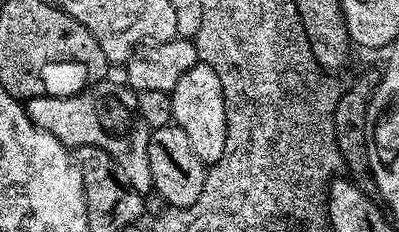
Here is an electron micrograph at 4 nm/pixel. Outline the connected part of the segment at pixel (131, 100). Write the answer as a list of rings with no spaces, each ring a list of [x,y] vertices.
[[[106,78],[74,96],[36,96],[24,101],[25,113],[47,134],[55,134],[70,150],[95,146],[105,150],[117,163],[117,171],[126,184],[142,197],[153,192],[149,161],[150,126],[137,109],[137,92],[124,83],[112,84]]]

